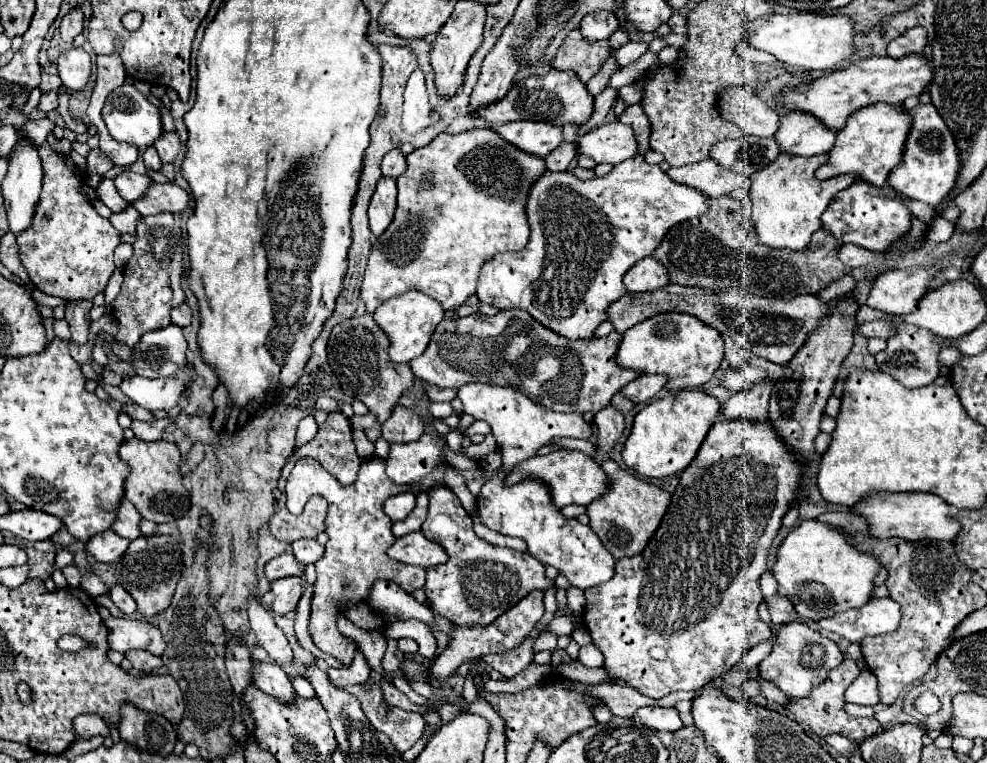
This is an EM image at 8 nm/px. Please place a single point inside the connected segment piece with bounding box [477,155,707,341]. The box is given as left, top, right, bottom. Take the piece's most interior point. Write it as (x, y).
(585, 235)

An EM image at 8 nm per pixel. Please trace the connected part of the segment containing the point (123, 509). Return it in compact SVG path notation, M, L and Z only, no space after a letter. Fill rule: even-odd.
M121 499L121 505L117 509L117 519L113 521L111 529L117 535L133 541L139 537L139 519L141 515L137 515L137 509L127 499Z

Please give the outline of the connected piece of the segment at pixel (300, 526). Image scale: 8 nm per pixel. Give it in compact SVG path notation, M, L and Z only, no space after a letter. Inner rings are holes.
M323 497L309 499L301 515L293 515L285 505L281 505L281 509L271 517L269 529L277 539L287 543L297 539L315 539L315 535L325 529L325 515L327 501Z

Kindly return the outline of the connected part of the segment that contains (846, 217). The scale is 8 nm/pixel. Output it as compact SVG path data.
M855 181L851 187L841 191L837 199L827 207L821 215L821 227L829 231L841 245L853 243L859 247L867 247L875 253L885 253L889 247L911 229L911 211L897 191L891 187L873 187L865 181Z

